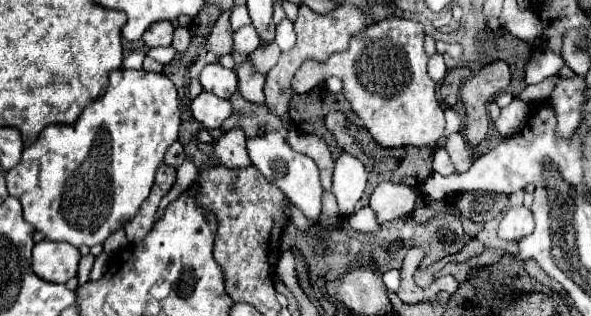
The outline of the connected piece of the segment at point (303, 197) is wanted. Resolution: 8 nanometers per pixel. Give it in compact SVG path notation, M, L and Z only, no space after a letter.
M271 132L271 134L265 134L265 136L249 138L247 140L247 152L249 152L249 158L251 158L253 166L271 184L275 184L277 188L281 188L283 194L291 200L293 206L297 206L309 218L317 218L319 216L323 186L319 182L317 166L315 166L315 162L309 156L303 156L303 154L291 150L291 146L287 144L287 140L279 132Z

